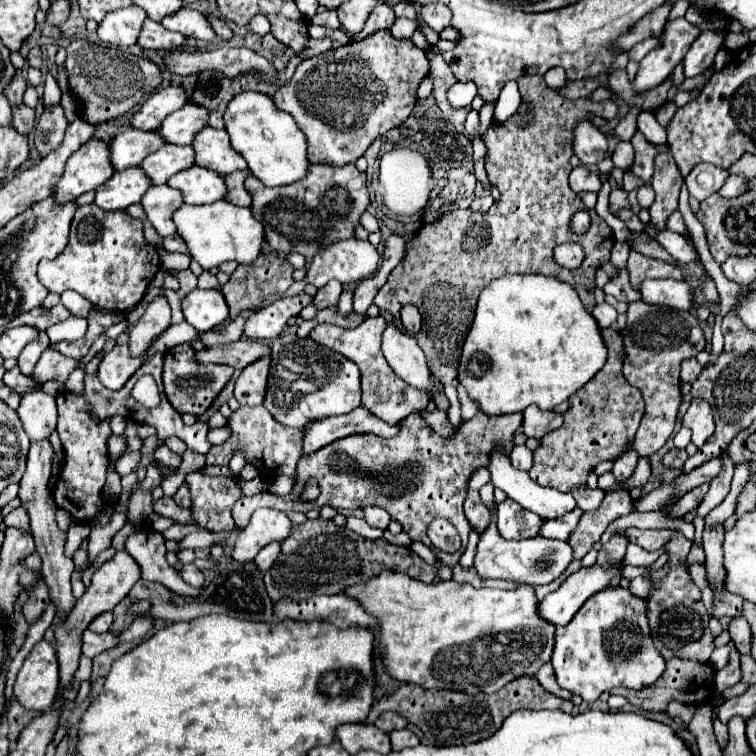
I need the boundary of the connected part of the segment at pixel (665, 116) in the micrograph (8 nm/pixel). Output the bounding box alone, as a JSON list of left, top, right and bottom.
[655,102,677,129]

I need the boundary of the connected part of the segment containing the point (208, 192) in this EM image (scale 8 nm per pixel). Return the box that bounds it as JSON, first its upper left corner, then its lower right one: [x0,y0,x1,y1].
[168,166,228,204]

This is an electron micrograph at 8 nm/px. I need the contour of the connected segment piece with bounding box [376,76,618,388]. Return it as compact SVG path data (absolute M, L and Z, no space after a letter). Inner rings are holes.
M532 76L532 92L542 94L530 102L528 124L522 124L516 112L506 122L494 118L484 132L484 142L488 146L486 172L488 179L502 192L502 198L484 214L452 210L436 222L424 224L416 238L406 242L408 252L404 260L390 272L386 284L376 294L376 306L388 310L398 326L398 286L404 286L404 304L414 304L422 314L422 330L414 334L414 338L424 350L432 374L442 384L452 384L454 388L460 384L458 364L466 334L472 326L476 300L490 280L506 274L554 276L572 284L586 310L592 312L596 306L594 272L600 264L610 260L612 230L596 210L590 210L592 224L586 234L574 236L570 232L570 216L582 210L584 204L578 194L570 190L568 174L572 170L572 124L590 118L590 114L610 120L616 116L618 106L612 100L564 100L556 90L538 82L538 76ZM562 242L578 242L584 248L586 256L580 268L566 270L554 262L552 250Z

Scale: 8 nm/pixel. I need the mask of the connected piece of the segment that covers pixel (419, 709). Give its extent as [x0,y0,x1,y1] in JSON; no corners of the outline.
[366,676,578,746]

